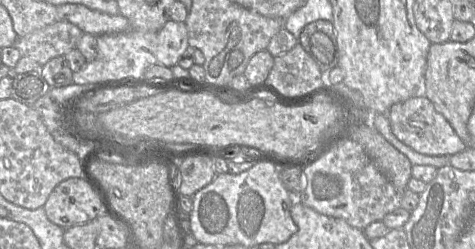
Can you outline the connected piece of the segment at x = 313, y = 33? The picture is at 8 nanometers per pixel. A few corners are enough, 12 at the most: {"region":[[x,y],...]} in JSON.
{"region":[[331,21],[307,24],[298,43],[321,72],[338,66]]}

